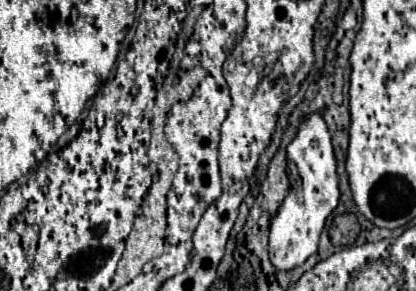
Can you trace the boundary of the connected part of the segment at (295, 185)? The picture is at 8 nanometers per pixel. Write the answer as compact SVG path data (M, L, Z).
M308 115L302 121L296 139L286 151L292 189L270 223L270 261L278 271L290 271L318 251L324 223L340 201L336 157L330 143L330 133L320 115Z

